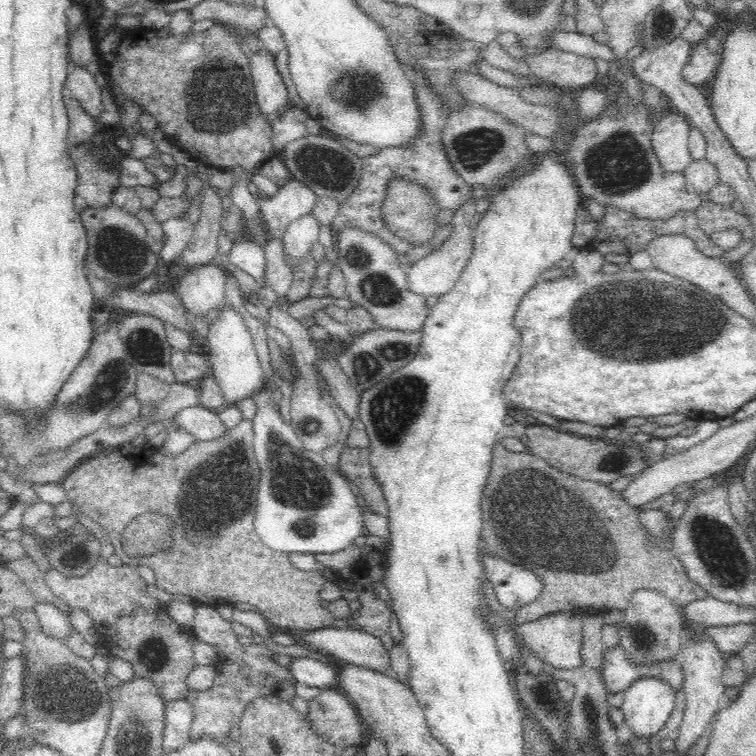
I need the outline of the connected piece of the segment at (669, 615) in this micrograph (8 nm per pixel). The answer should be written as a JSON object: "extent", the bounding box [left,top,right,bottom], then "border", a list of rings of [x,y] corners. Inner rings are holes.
{"extent":[618,590,684,664],"border":[[[636,590],[628,608],[624,610],[624,622],[618,624],[620,628],[620,648],[626,650],[628,658],[634,664],[650,664],[674,658],[674,654],[682,648],[682,626],[684,614],[680,606],[676,606],[670,598],[660,594],[658,590]]]}

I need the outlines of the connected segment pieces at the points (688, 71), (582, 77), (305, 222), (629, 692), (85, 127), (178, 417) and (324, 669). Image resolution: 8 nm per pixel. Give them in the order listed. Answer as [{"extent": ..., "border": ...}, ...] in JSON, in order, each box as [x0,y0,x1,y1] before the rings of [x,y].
[{"extent":[680,42,722,86],"border":[[[698,42],[690,50],[688,66],[682,70],[680,80],[688,82],[692,86],[702,86],[714,72],[718,72],[718,66],[722,64],[722,54],[708,48],[706,42]]]},{"extent":[528,48,598,90],"border":[[[558,48],[528,58],[528,64],[532,66],[538,84],[550,84],[558,90],[578,90],[588,84],[592,86],[592,82],[598,78],[592,58],[574,52],[562,52]]]},{"extent":[280,214,320,270],"border":[[[306,214],[304,218],[298,218],[288,226],[286,234],[280,240],[282,240],[284,262],[290,270],[300,264],[312,262],[310,252],[312,246],[318,242],[318,234],[320,234],[320,224],[312,214]]]},{"extent":[624,674,676,740],"border":[[[652,674],[636,676],[624,694],[624,720],[644,740],[668,722],[676,706],[676,690],[664,678],[652,678]]]},{"extent":[64,98,102,146],"border":[[[64,98],[64,106],[70,118],[70,132],[68,132],[68,146],[80,146],[82,142],[88,142],[88,138],[92,138],[94,134],[102,132],[96,126],[96,120],[92,116],[88,116],[84,112],[84,108],[80,106],[78,100],[74,98]]]},{"extent":[172,404,226,442],"border":[[[202,404],[198,406],[190,406],[180,410],[178,414],[174,414],[172,420],[172,432],[186,432],[192,436],[194,442],[208,442],[212,438],[218,438],[226,432],[226,428],[222,426],[218,412],[204,408]]]},{"extent":[288,656,338,690],"border":[[[308,656],[292,658],[292,662],[288,664],[288,670],[296,682],[306,686],[316,686],[320,690],[338,686],[338,670],[332,668],[330,664],[324,664]]]}]

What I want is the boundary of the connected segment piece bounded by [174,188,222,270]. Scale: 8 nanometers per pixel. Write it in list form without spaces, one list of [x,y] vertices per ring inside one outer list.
[[[210,188],[200,206],[200,218],[194,226],[194,234],[190,244],[182,250],[180,258],[174,262],[182,270],[190,270],[194,266],[206,266],[218,256],[216,238],[220,234],[222,220],[222,198]]]

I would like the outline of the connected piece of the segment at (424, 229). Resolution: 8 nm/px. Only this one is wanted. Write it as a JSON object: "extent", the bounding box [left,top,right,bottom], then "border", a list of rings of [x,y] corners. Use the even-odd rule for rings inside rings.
{"extent":[380,176,440,248],"border":[[[394,176],[390,180],[390,184],[386,186],[384,196],[386,198],[382,202],[384,206],[380,208],[380,214],[384,218],[384,226],[388,228],[388,232],[396,234],[402,240],[408,240],[412,244],[412,248],[420,246],[420,244],[428,244],[434,240],[436,230],[440,228],[440,224],[436,220],[440,206],[436,204],[436,198],[424,186],[420,186],[416,180]]]}

